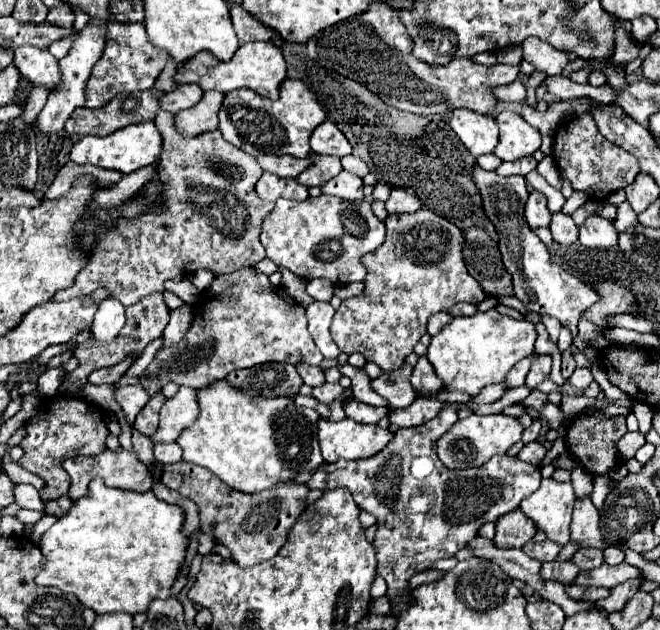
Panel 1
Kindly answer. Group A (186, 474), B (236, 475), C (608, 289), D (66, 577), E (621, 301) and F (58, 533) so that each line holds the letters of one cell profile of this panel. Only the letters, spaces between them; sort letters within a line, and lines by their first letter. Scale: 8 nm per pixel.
A
B
C E
D F

